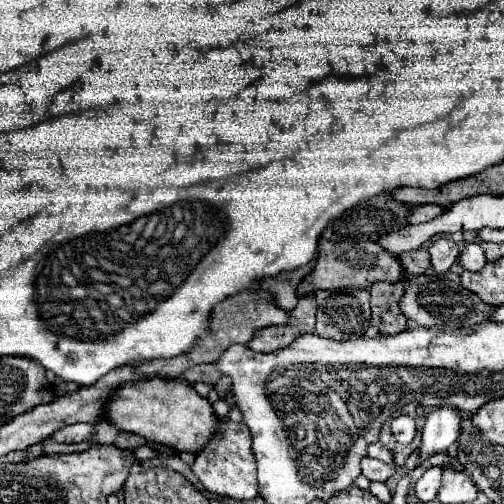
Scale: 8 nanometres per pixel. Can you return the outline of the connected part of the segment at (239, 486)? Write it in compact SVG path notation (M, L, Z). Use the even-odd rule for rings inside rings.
M220 420L218 432L214 438L202 448L192 464L192 472L202 480L206 490L230 496L234 500L252 500L258 496L258 482L256 482L256 460L252 452L252 436L244 424L236 424L232 420Z

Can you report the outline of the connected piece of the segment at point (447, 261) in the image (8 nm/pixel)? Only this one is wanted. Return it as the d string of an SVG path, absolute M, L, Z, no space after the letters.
M440 238L440 240L432 242L428 252L430 252L430 260L432 260L432 266L434 266L436 272L450 270L450 266L458 258L458 246L450 238Z

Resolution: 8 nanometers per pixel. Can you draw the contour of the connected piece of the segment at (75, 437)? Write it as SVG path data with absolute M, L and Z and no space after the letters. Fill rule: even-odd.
M70 424L66 428L60 428L54 432L52 440L64 442L64 444L74 444L74 442L86 442L96 434L94 424Z

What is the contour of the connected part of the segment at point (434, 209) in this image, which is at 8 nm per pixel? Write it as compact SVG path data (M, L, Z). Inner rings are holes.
M422 204L422 206L414 206L414 212L410 212L406 218L412 224L420 224L420 222L428 222L430 218L436 218L438 214L442 214L444 210L440 206L430 206L430 204Z

